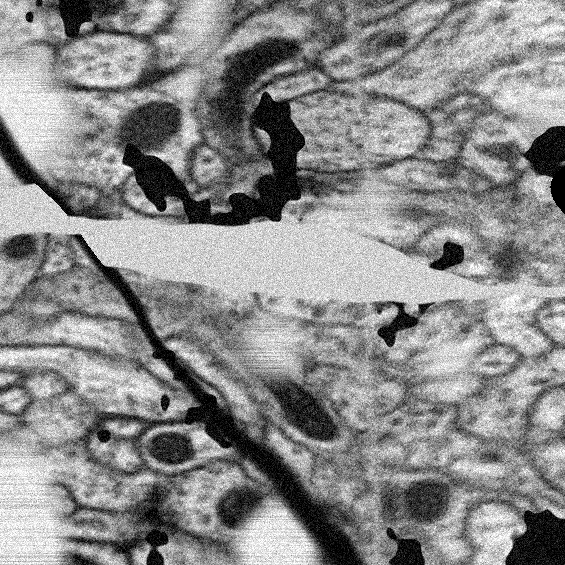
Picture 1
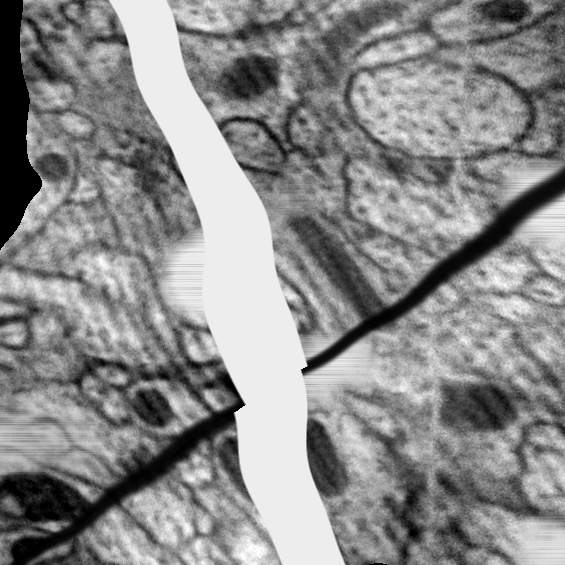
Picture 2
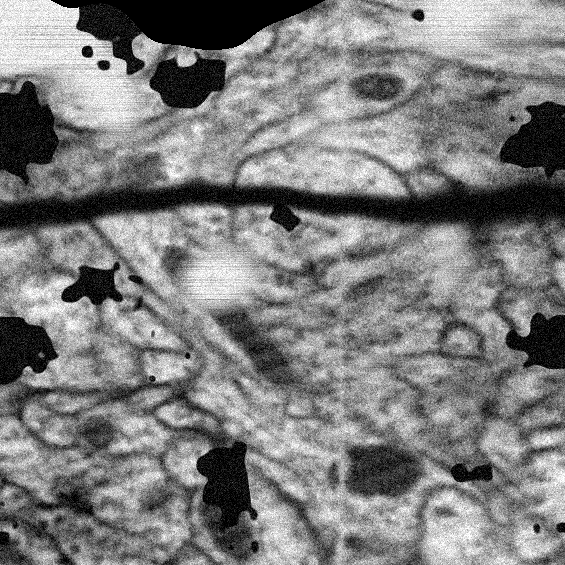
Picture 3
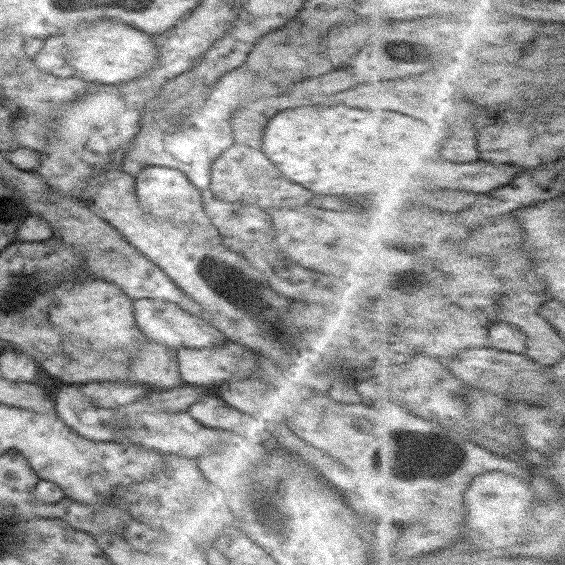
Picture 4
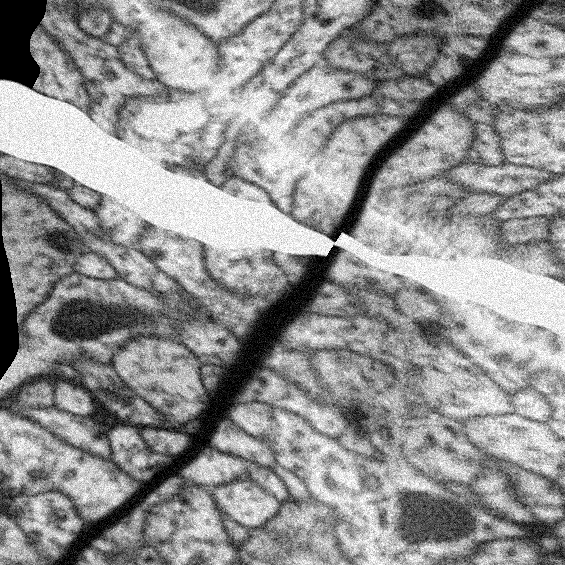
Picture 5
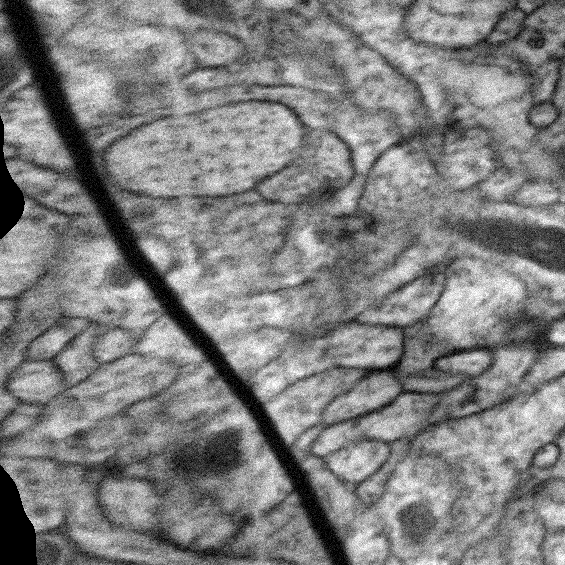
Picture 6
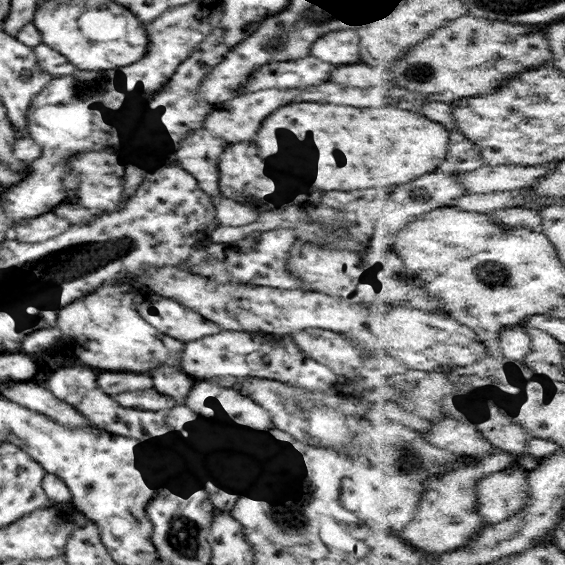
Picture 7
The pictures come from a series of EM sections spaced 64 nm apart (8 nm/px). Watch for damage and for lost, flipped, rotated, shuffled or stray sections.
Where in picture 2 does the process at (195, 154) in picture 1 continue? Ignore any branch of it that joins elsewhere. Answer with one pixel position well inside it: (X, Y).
(309, 130)

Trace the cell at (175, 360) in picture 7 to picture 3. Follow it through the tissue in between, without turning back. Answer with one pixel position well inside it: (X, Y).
(62, 309)

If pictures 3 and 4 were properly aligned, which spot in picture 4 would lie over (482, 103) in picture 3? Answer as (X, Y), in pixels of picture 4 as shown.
(522, 46)

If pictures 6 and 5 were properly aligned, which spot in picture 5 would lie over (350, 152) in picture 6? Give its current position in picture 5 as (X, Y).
(295, 192)

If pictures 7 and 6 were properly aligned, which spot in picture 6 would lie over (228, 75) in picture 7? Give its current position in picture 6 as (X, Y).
(328, 66)

